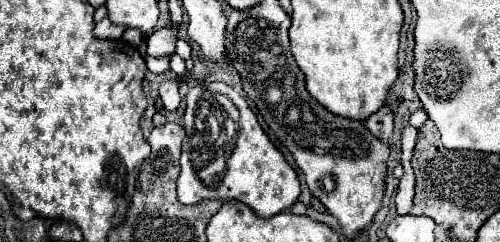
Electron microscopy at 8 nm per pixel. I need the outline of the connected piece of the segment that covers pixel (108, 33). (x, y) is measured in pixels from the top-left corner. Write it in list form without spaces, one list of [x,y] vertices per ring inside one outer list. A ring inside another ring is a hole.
[[[101,19],[99,23],[95,23],[95,29],[93,33],[99,37],[99,39],[119,39],[123,35],[125,27],[119,27],[119,25],[111,25],[109,19]]]

